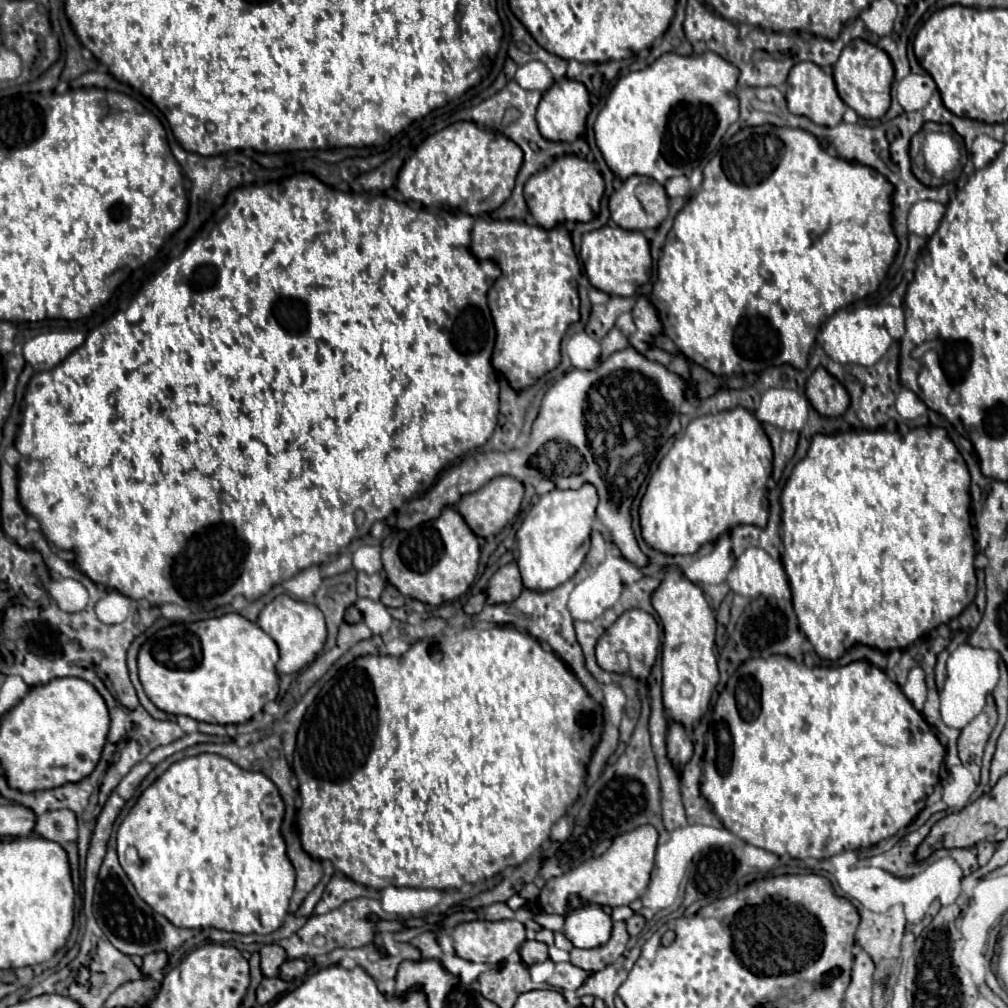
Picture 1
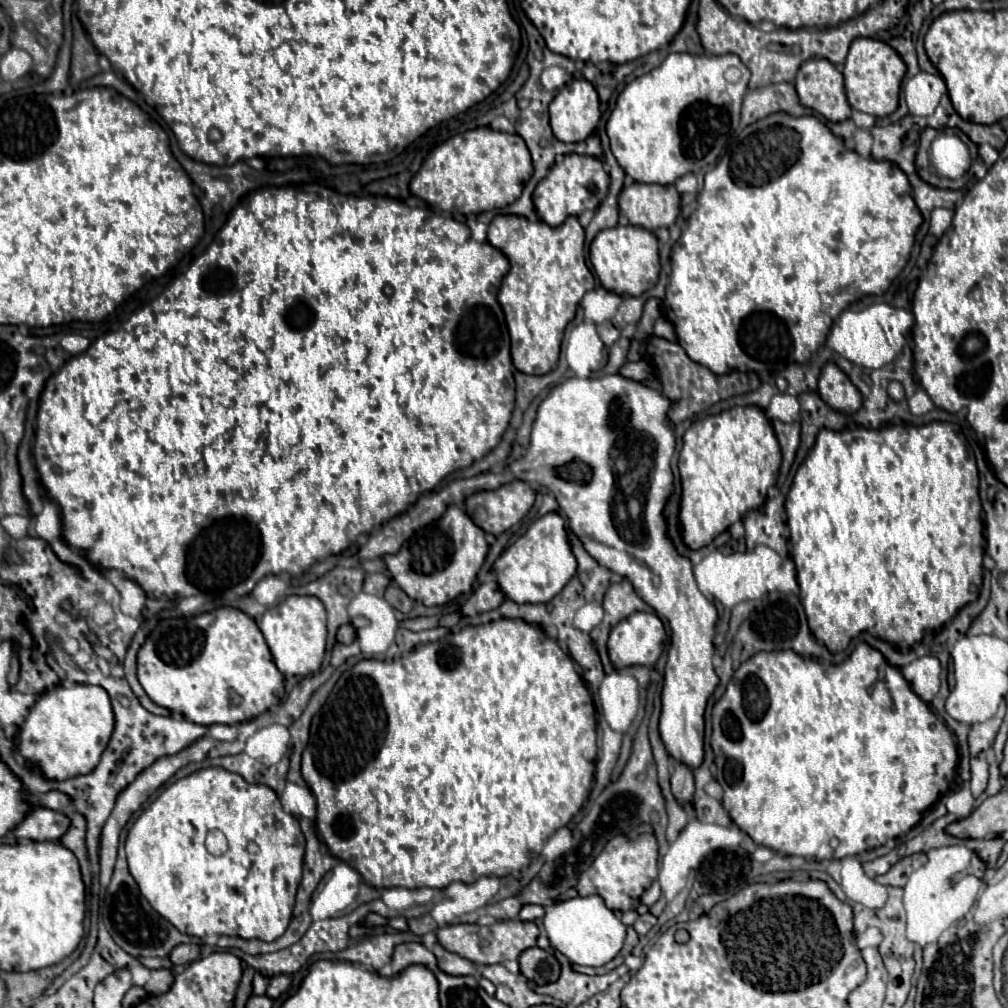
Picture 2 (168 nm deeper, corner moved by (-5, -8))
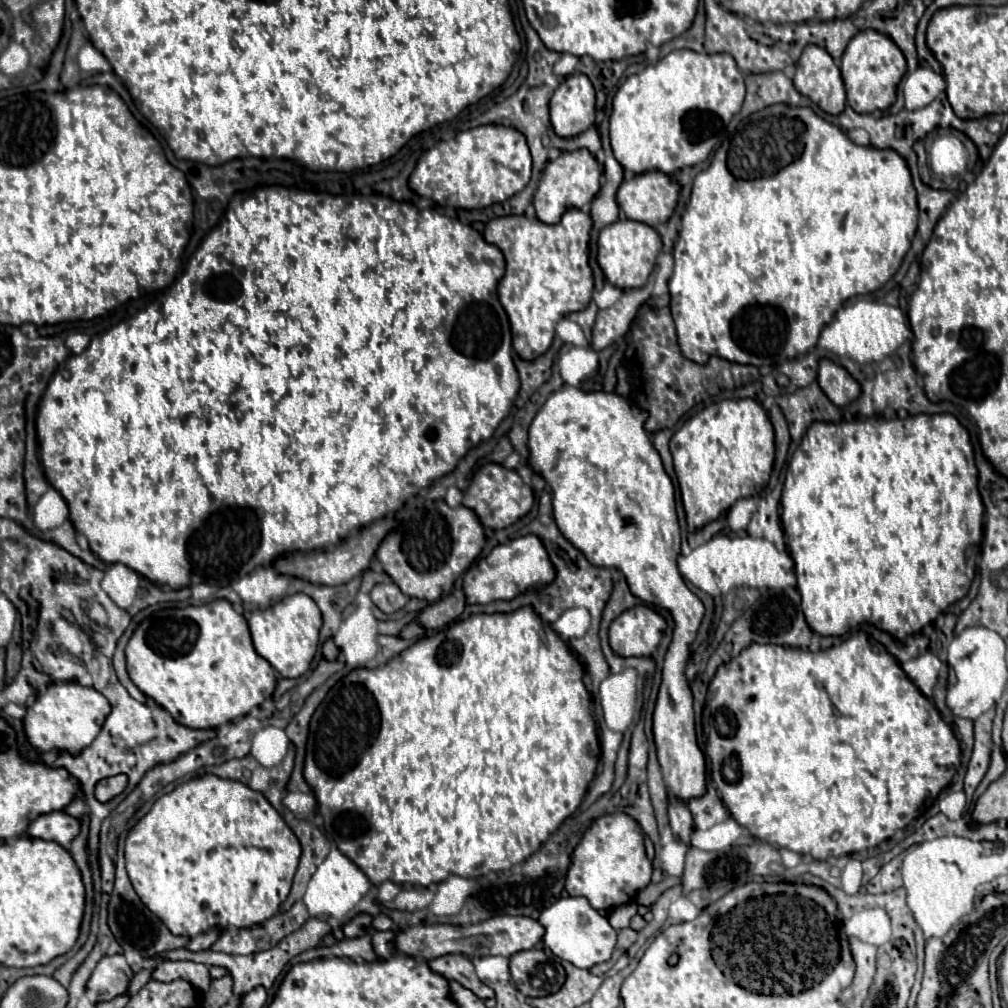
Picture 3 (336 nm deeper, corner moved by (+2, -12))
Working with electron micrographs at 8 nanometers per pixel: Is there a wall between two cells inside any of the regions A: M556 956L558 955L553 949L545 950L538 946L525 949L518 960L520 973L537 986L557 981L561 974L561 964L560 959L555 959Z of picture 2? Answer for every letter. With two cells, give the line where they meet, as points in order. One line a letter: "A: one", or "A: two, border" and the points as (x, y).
A: one

